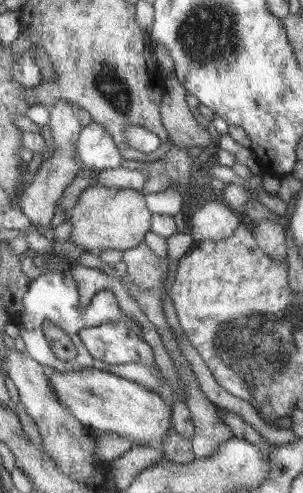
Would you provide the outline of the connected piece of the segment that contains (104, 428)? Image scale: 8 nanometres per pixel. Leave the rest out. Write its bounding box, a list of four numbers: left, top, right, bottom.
[47,367,172,446]

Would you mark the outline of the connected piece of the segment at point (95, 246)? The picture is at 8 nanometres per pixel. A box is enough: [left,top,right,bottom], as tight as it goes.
[70,185,152,251]

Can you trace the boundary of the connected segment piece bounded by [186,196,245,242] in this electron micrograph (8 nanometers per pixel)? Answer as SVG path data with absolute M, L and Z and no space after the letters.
M213 196L194 212L194 216L186 224L193 239L200 242L206 239L224 239L244 223L226 203Z

